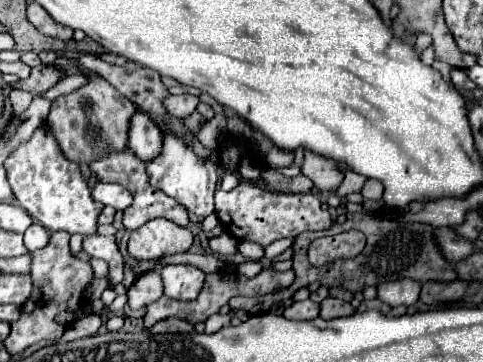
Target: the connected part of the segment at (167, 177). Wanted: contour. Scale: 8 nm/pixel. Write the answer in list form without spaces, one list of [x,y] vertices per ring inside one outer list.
[[[166,131],[162,139],[162,151],[156,159],[146,163],[146,173],[150,177],[150,185],[154,189],[164,191],[168,197],[176,199],[180,205],[186,207],[186,211],[206,217],[214,213],[214,189],[218,181],[218,163],[214,159],[202,159],[198,157],[176,133]]]

